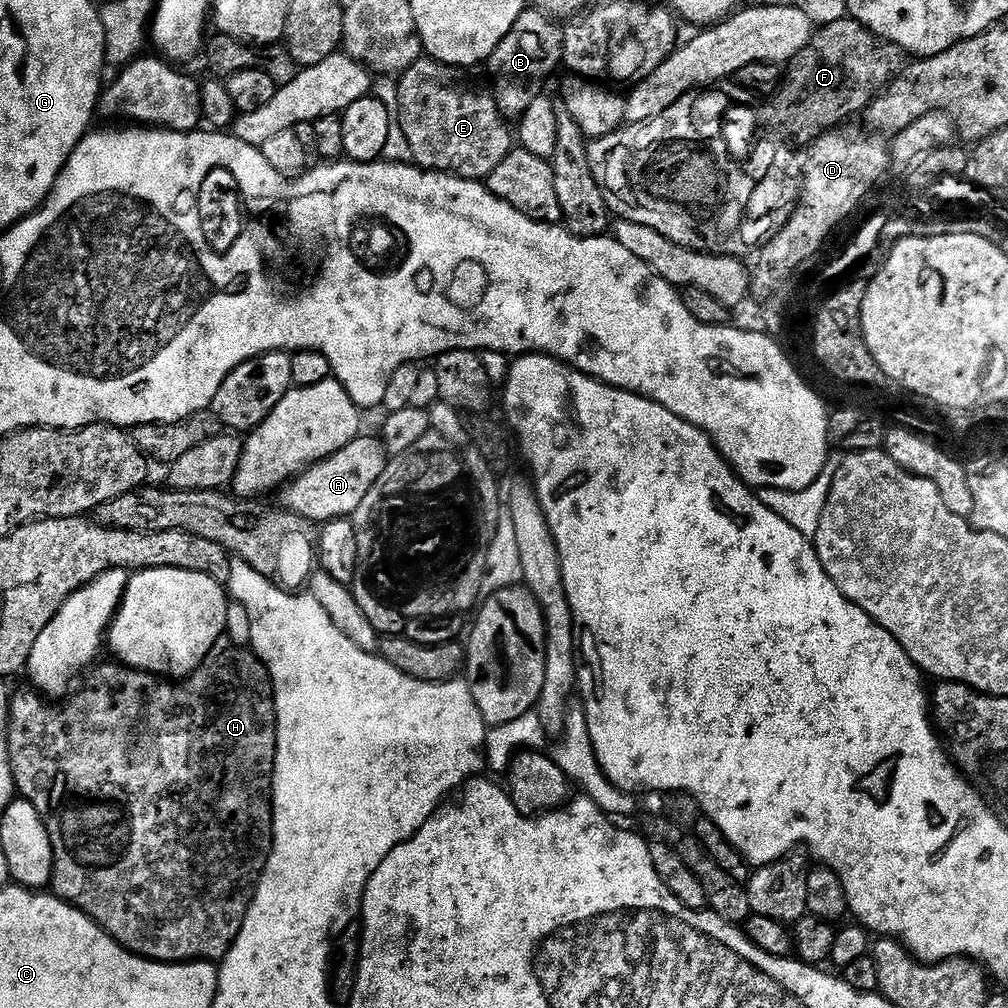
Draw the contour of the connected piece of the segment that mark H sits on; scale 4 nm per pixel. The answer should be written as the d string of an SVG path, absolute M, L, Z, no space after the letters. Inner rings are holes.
M233 646L212 648L198 670L179 682L165 682L151 672L142 672L119 662L111 663L97 663L87 673L89 676L84 688L77 687L63 702L45 702L34 690L20 692L17 696L15 693L11 697L8 721L2 729L2 750L8 756L9 785L14 789L15 795L30 802L42 826L46 844L58 844L64 854L48 858L46 866L64 866L64 874L51 880L51 887L61 896L72 900L83 912L93 916L119 944L125 944L140 956L159 958L164 962L205 960L208 956L217 956L224 952L225 945L236 933L241 912L244 912L244 900L248 900L248 892L252 892L252 880L256 880L256 868L260 868L260 860L264 860L264 844L268 844L268 808L264 808L264 796L268 796L268 780L272 769L272 728L268 728L268 724L272 724L272 703L276 700L275 696L268 700L273 695L268 670L255 652ZM80 838L82 844L88 842L86 846L90 848L90 854L94 854L94 846L100 846L96 850L100 854L124 854L122 862L116 860L116 864L120 866L112 868L112 872L98 874L84 868L80 870L80 864L74 862L74 852L70 852L70 848L80 844Z

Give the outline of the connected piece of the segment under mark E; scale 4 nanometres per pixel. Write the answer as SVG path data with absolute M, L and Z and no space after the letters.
M416 60L399 77L394 112L398 117L399 135L400 132L404 135L404 140L412 151L411 159L415 167L430 172L447 172L450 176L460 176L464 180L484 182L490 174L494 174L494 170L498 170L498 166L502 166L502 158L513 155L514 132L513 129L512 132L508 129L509 121L498 110L491 87L485 81L483 84L468 75L472 74L455 66L442 64L439 60Z

